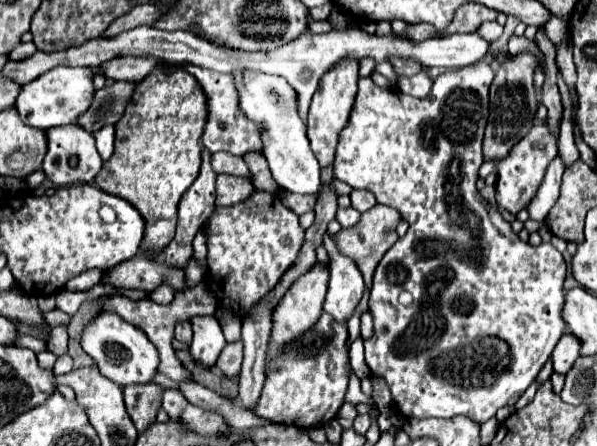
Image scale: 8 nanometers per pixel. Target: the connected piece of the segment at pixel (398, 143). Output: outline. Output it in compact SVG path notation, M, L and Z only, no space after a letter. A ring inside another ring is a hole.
M479 61L475 65L469 65L469 67L451 71L451 73L443 73L435 79L433 89L427 99L415 99L411 95L393 93L393 91L377 87L373 83L373 79L361 77L357 99L355 99L353 111L349 115L349 123L341 131L341 141L337 143L335 177L349 183L353 189L367 189L367 191L375 193L377 203L397 209L401 213L401 217L405 217L409 223L409 231L405 233L405 237L401 237L383 255L381 263L377 265L377 271L373 277L373 287L371 287L371 299L369 299L369 311L373 315L375 333L371 339L365 341L365 361L367 361L369 369L373 373L385 377L385 381L391 387L395 409L399 409L399 413L403 413L407 419L411 419L411 417L451 419L457 415L465 415L477 423L485 423L487 419L491 419L497 413L497 409L517 403L517 399L525 393L525 389L535 381L537 373L541 371L541 367L549 359L553 347L557 345L557 341L565 333L565 323L561 319L561 307L565 301L563 281L565 281L567 267L565 267L563 255L551 243L541 243L539 247L531 247L529 243L523 243L513 233L511 225L501 217L499 209L489 205L479 195L479 191L475 187L477 171L483 163L481 143L483 143L483 129L487 123L487 115L489 115L489 85L493 81L493 75L495 75L493 67L487 65L485 61ZM403 291L413 295L413 303L409 307L399 303L399 295Z

